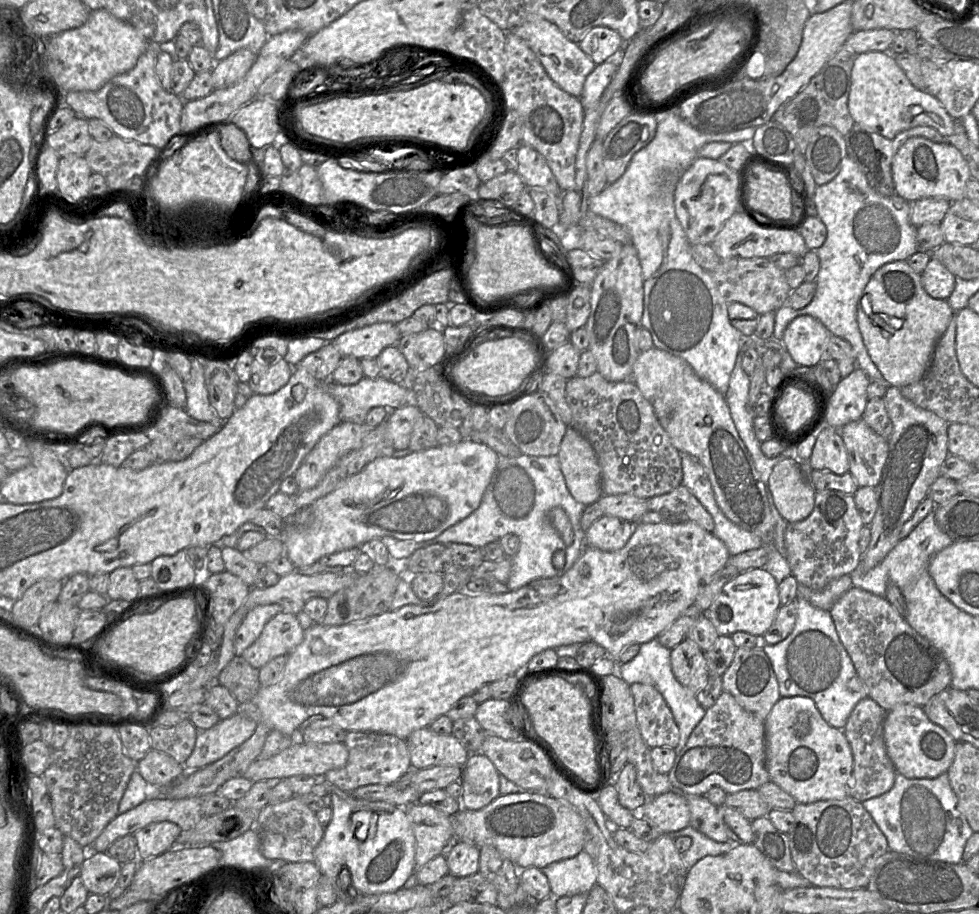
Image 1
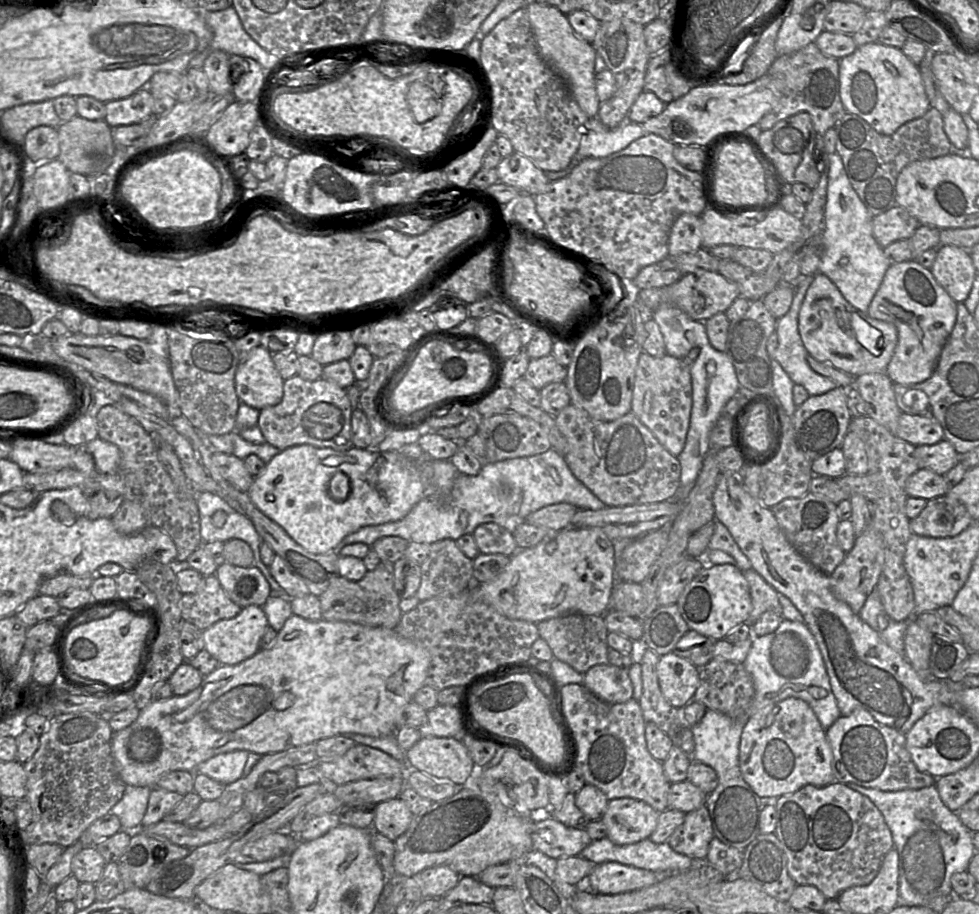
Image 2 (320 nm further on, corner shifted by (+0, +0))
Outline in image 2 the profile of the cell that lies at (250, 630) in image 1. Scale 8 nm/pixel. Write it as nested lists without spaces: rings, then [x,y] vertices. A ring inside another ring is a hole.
[[[215,574],[205,576],[196,592],[183,594],[180,600],[182,619],[194,624],[201,630],[207,629],[221,619],[235,617],[241,609],[242,608],[233,602],[225,593]]]

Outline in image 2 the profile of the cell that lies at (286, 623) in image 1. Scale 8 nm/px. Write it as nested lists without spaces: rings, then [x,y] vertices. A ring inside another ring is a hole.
[[[257,605],[243,607],[235,617],[221,619],[203,630],[205,649],[220,664],[238,664],[253,656],[260,649],[260,640],[268,625],[268,620],[262,607]]]

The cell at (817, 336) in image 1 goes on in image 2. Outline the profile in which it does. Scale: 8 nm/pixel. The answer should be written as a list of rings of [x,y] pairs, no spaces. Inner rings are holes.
[[[823,273],[814,275],[798,317],[798,331],[804,347],[814,359],[857,377],[886,373],[898,342],[894,324],[871,318],[852,306],[837,286]]]

